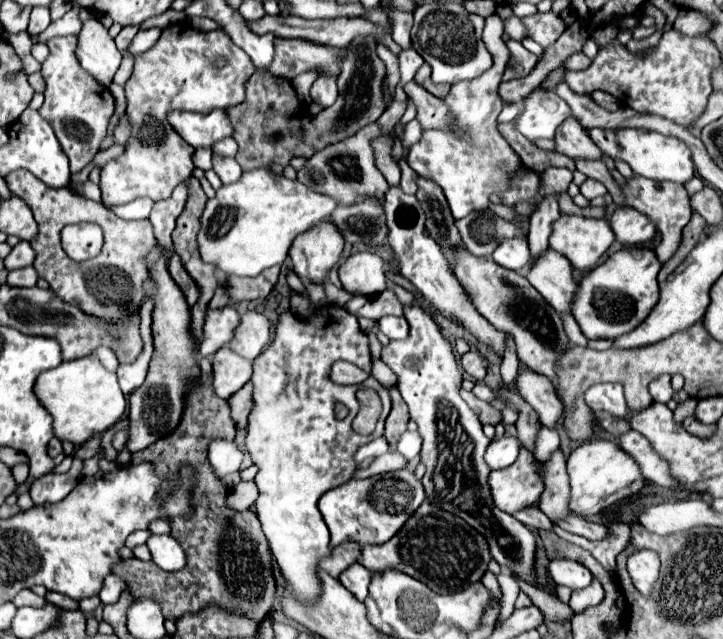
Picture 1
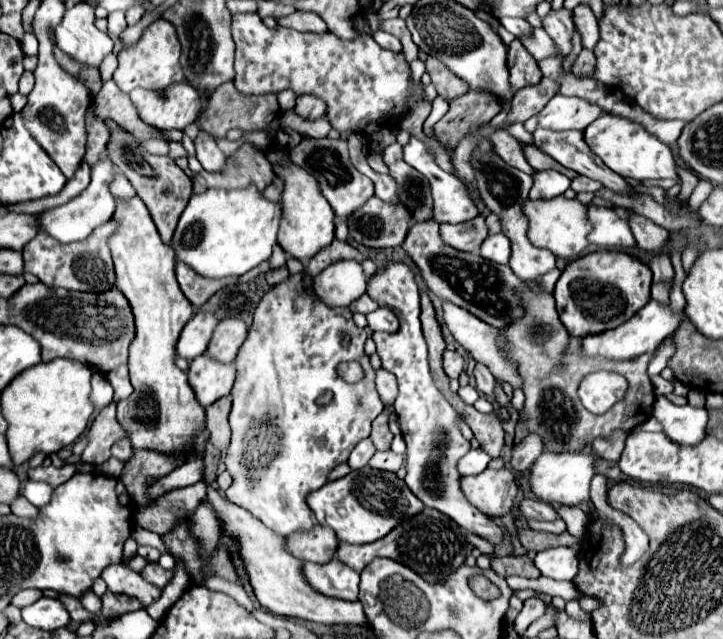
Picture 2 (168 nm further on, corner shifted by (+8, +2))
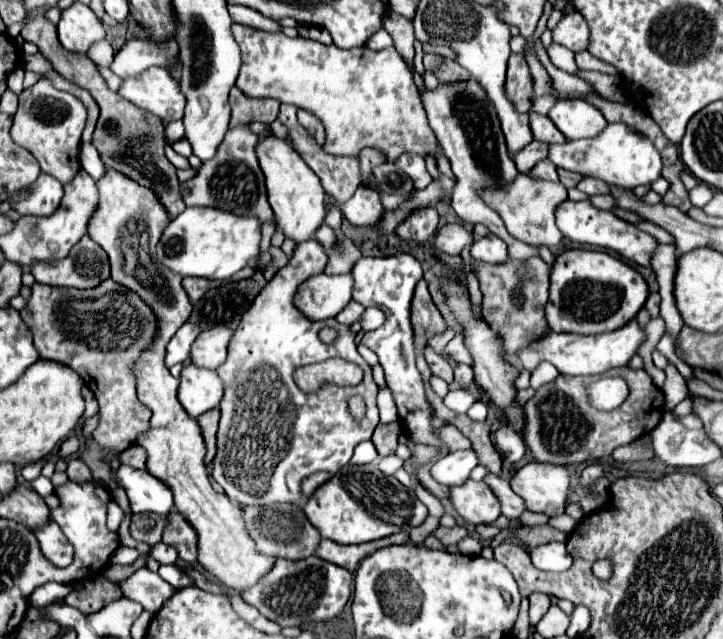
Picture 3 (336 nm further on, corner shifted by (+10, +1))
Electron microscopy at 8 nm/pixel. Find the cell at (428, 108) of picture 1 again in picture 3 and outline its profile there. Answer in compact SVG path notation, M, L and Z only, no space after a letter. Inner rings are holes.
M532 141L530 145L526 145L522 151L518 151L514 155L514 163L516 163L518 171L530 173L538 161L548 157L548 149L550 149L550 145L542 143L542 141Z

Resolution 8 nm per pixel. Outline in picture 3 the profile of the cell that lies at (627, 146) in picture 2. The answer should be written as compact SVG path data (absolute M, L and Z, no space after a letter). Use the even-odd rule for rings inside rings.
M608 123L602 135L592 139L576 139L576 141L566 141L562 145L552 145L548 157L566 171L574 171L584 177L594 177L608 185L616 185L620 189L650 185L660 177L660 169L662 169L660 153L652 145L652 141L642 133L632 131L624 123Z

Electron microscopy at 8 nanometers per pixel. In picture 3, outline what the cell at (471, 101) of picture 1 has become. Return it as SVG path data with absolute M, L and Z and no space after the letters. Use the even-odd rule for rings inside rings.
M402 153L402 155L396 159L396 165L412 179L412 183L414 183L416 189L430 185L430 173L426 171L426 165L424 165L424 159L422 159L422 157Z

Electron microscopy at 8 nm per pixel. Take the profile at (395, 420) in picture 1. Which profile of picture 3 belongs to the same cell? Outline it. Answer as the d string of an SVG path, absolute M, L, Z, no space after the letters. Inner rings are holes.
M390 423L390 425L378 425L374 435L372 435L372 441L380 453L380 457L388 457L388 455L394 455L396 453L396 447L398 447L398 435L400 435L400 425L398 423Z

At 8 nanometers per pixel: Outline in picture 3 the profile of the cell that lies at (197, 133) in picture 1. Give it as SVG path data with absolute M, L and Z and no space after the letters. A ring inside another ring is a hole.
M150 67L136 77L124 79L118 93L140 109L158 115L164 123L182 119L184 115L186 99L180 85L162 67Z

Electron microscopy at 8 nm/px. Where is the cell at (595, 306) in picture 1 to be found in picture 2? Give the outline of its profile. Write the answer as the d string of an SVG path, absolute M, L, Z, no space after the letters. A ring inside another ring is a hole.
M600 250L566 266L554 288L556 310L570 336L590 336L616 328L650 300L652 270L626 252Z

